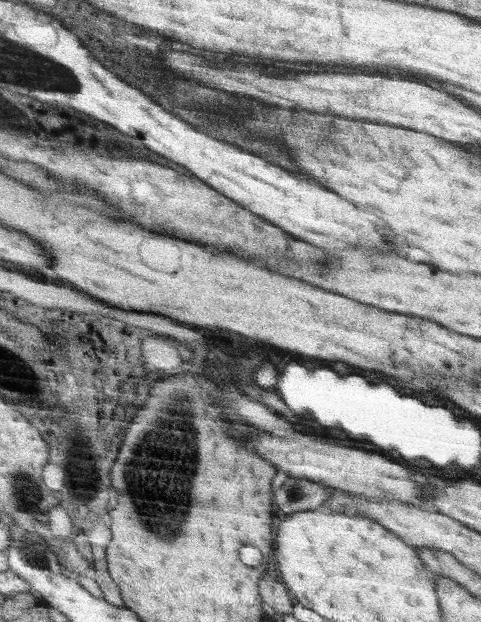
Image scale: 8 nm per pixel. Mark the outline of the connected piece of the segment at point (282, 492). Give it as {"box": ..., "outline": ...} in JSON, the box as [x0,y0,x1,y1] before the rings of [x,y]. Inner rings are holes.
{"box":[274,475,329,515],"outline":[[[292,475],[274,492],[274,502],[278,504],[280,512],[288,515],[314,510],[324,505],[329,498],[325,485]]]}

